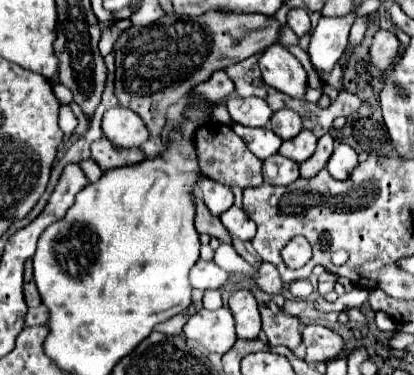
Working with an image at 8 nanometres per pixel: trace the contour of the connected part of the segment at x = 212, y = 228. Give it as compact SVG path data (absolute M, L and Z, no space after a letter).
M195 200L195 204L197 204L197 216L195 216L195 228L197 228L197 232L199 234L215 236L215 238L219 238L225 244L231 244L231 236L229 236L227 228L221 224L221 220L217 216L213 216L205 208L203 200Z

